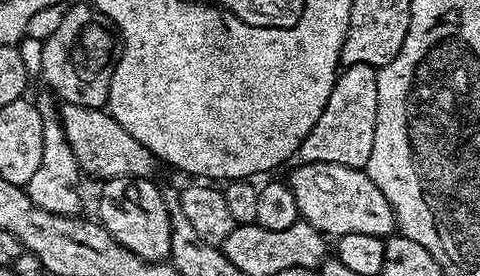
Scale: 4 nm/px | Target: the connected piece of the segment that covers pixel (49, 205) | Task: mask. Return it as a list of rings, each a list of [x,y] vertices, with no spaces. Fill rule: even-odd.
[[[42,90],[35,97],[35,103],[43,118],[43,158],[39,170],[35,170],[28,184],[24,185],[25,193],[31,198],[31,202],[35,202],[35,206],[43,210],[60,216],[76,217],[80,213],[77,211],[81,208],[81,192],[77,187],[80,186],[81,180],[83,181],[83,173],[61,125],[58,101],[52,92]]]

